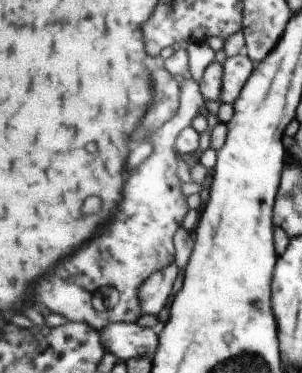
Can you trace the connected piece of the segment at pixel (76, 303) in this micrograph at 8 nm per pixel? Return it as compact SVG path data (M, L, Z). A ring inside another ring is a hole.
M189 77L181 81L180 87L180 101L176 113L165 120L160 127L154 130L148 129L143 133L143 138L140 137L137 140L150 143L152 152L130 170L129 179L125 181L125 199L121 203L117 215L111 219L111 223L107 227L103 227L99 231L101 235L95 235L89 243L85 243L81 249L77 249L69 259L57 263L57 267L53 267L53 271L49 275L45 275L45 279L41 279L41 283L37 283L33 289L35 301L43 303L51 313L58 313L68 322L83 322L98 331L110 323L135 324L139 316L142 315L138 298L139 286L151 273L167 267L173 261L173 243L171 241L173 241L173 233L179 229L181 219L187 213L187 203L181 193L182 183L179 183L179 179L175 175L175 169L177 169L175 155L173 155L171 147L161 147L161 139L165 139L165 143L173 143L179 154L188 154L189 152L193 154L197 151L199 134L190 126L190 121L199 115L197 109L204 103L198 90L198 82L193 78ZM103 285L117 290L117 303L111 309L95 309L93 307L93 293L97 295L95 289L101 289Z

